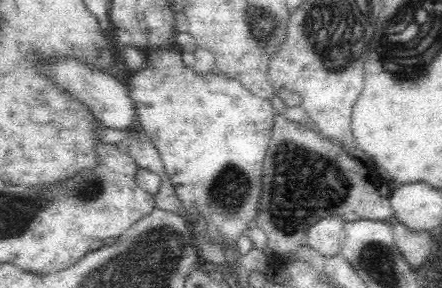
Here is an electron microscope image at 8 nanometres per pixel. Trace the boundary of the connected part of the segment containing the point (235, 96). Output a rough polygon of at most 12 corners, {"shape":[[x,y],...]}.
{"shape":[[145,48],[129,94],[181,202],[257,218],[271,100]]}

